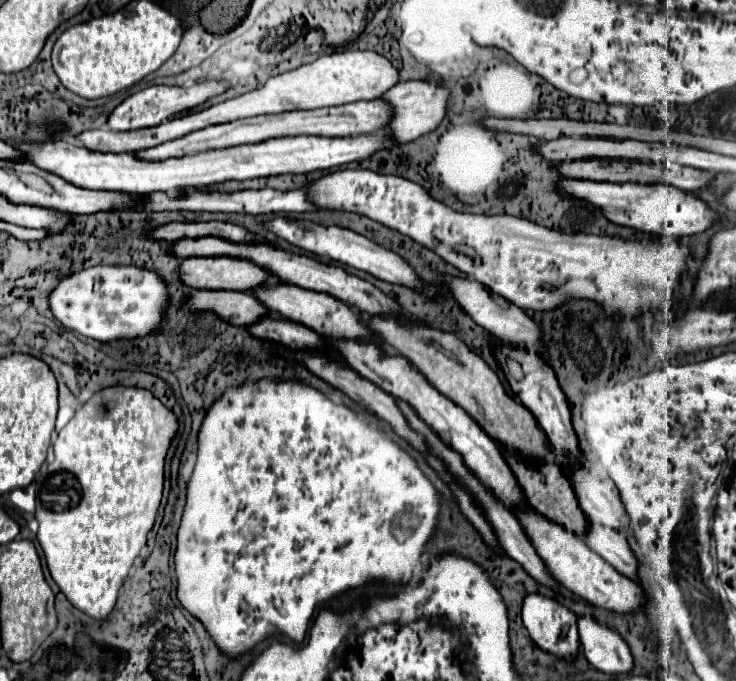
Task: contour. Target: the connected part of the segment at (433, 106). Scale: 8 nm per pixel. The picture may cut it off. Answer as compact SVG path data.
M408 80L408 82L398 82L392 88L392 92L388 92L382 98L388 98L388 102L392 102L392 106L396 106L396 118L392 118L392 126L384 132L390 132L400 144L404 144L404 142L416 140L418 136L428 134L440 126L440 122L444 120L446 110L448 110L450 90L444 86L430 84L426 80Z

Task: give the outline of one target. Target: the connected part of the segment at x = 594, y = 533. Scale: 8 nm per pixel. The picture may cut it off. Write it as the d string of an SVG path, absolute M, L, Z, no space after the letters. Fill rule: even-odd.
M590 522L588 534L584 534L584 542L596 552L600 554L606 562L610 562L620 574L628 576L630 580L638 582L638 560L634 556L634 552L630 550L628 540L614 532L608 530L604 526L596 526L594 522Z

